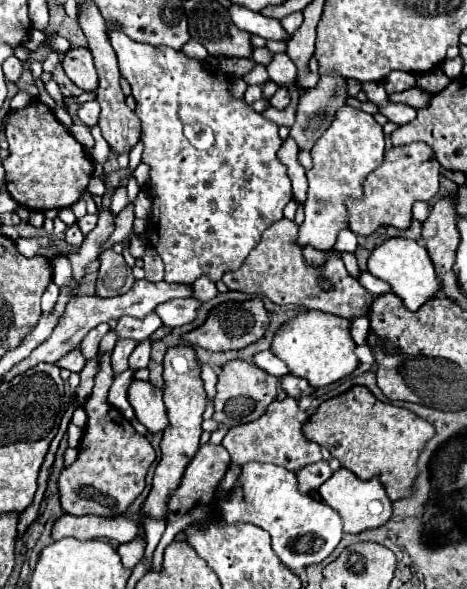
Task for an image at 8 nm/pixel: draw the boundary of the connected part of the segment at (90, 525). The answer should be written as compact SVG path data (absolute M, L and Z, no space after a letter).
M64 515L56 521L52 529L52 539L96 539L106 537L118 543L130 543L132 539L142 537L138 523L124 517L96 517L96 515Z

